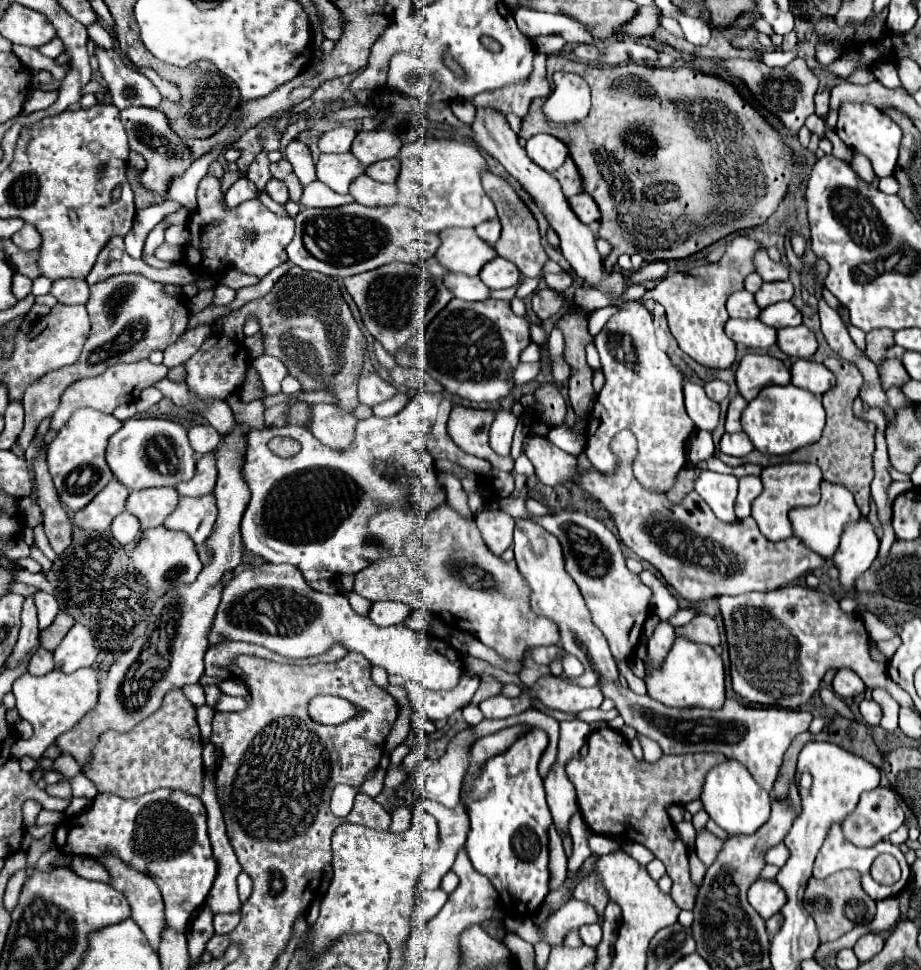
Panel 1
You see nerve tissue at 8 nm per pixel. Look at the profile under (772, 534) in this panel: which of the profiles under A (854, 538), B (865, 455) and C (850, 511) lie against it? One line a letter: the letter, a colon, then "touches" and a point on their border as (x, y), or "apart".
A: apart
B: touches (810, 462)
C: touches (804, 505)

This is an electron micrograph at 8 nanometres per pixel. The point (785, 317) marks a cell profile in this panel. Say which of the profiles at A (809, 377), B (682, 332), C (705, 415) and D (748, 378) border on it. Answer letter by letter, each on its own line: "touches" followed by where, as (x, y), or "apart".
A: apart
B: apart
C: apart
D: apart

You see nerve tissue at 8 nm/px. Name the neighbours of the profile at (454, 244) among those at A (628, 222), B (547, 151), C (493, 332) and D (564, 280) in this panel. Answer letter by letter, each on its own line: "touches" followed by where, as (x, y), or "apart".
A: apart
B: apart
C: apart
D: apart

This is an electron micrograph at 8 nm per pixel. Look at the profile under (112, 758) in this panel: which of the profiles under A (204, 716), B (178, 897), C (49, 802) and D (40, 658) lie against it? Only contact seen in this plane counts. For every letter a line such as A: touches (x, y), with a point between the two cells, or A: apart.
A: touches (198, 725)
B: touches (151, 791)
C: apart
D: apart

